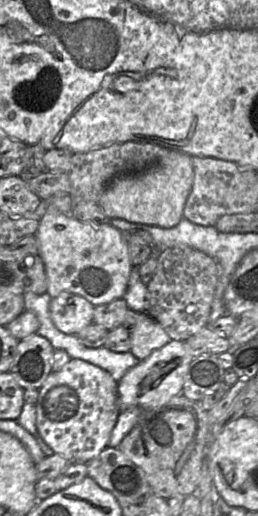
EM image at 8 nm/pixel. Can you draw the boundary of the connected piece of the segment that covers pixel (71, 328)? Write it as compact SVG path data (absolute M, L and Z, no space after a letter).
M67 291L51 299L50 315L54 325L63 333L77 335L93 323L94 308L84 297Z

